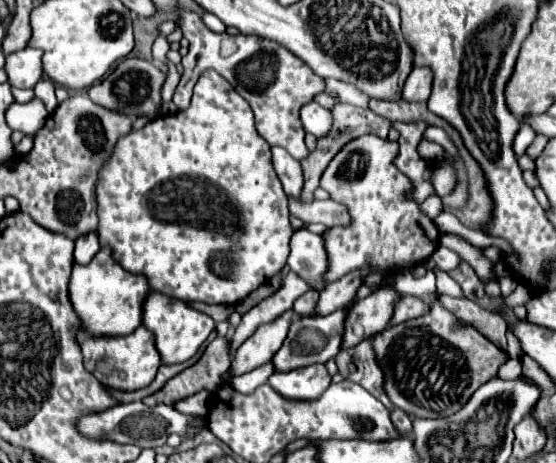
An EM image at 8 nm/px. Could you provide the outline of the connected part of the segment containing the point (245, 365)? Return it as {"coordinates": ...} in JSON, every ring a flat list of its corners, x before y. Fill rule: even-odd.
{"coordinates":[[294,310,284,312,278,320,272,320,268,324,262,324,256,328,256,334,252,334,236,352,234,360,232,360,232,374,240,376,246,374,258,366,262,366,264,362,270,362,272,356,278,352,278,348,282,346,290,322,292,322]]}

